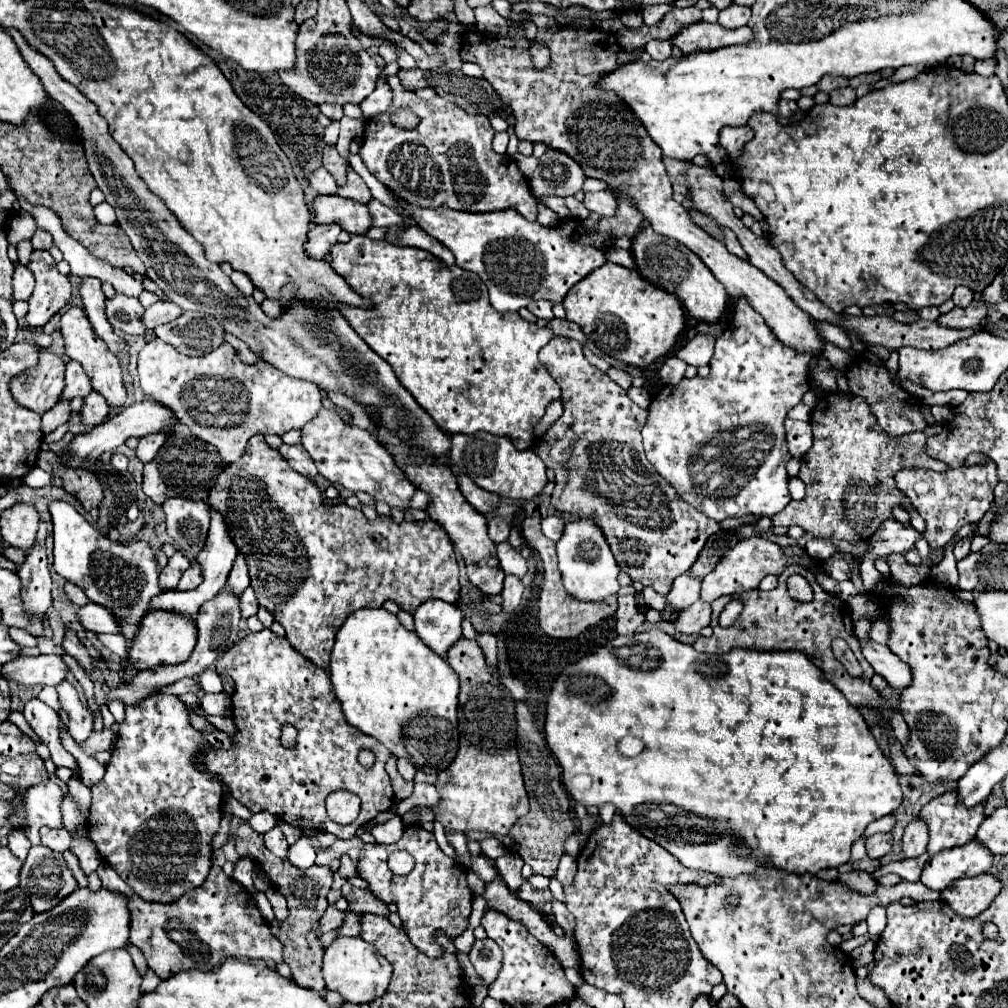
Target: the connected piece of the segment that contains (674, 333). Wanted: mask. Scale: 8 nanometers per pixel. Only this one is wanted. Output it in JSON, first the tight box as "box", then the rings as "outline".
{"box":[563,262,685,368],"outline":[[[607,262],[577,282],[565,296],[563,306],[567,320],[579,324],[583,334],[603,354],[639,368],[647,368],[657,358],[665,356],[675,346],[685,324],[683,306],[673,294],[655,288],[637,270],[613,262]]]}

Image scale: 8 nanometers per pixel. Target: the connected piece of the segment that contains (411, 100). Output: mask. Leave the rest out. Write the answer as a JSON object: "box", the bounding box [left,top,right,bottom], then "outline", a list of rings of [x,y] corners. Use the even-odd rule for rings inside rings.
{"box":[359,76,537,220],"outline":[[[389,76],[387,80],[389,80],[389,86],[393,88],[393,102],[385,114],[381,114],[379,118],[367,120],[363,144],[359,150],[361,160],[381,184],[385,184],[397,198],[415,206],[425,206],[425,208],[447,206],[451,210],[463,210],[463,212],[493,212],[493,210],[513,208],[519,214],[523,214],[527,220],[537,220],[537,198],[531,194],[527,178],[519,172],[511,156],[497,154],[491,148],[495,130],[491,128],[489,118],[469,116],[457,104],[447,102],[445,98],[439,98],[439,96],[425,102],[417,98],[415,92],[405,90],[397,76]],[[399,108],[409,108],[419,118],[419,124],[411,130],[395,126],[391,122],[391,116]]]}

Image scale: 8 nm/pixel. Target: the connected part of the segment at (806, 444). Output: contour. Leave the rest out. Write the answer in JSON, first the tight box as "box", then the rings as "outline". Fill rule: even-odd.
{"box":[785,420,813,458],"outline":[[[785,420],[785,432],[787,432],[787,446],[789,446],[789,454],[793,458],[801,458],[813,444],[813,436],[811,436],[811,424],[809,422],[801,422],[801,420]]]}

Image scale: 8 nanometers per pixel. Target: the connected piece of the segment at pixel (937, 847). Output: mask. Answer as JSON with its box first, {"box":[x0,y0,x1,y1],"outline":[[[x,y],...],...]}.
{"box":[919,792,983,856],"outline":[[[955,792],[933,798],[919,814],[919,820],[923,820],[929,828],[927,854],[935,856],[941,850],[967,844],[975,838],[983,818],[983,804],[977,806],[977,810],[965,810],[963,806],[957,806]]]}

